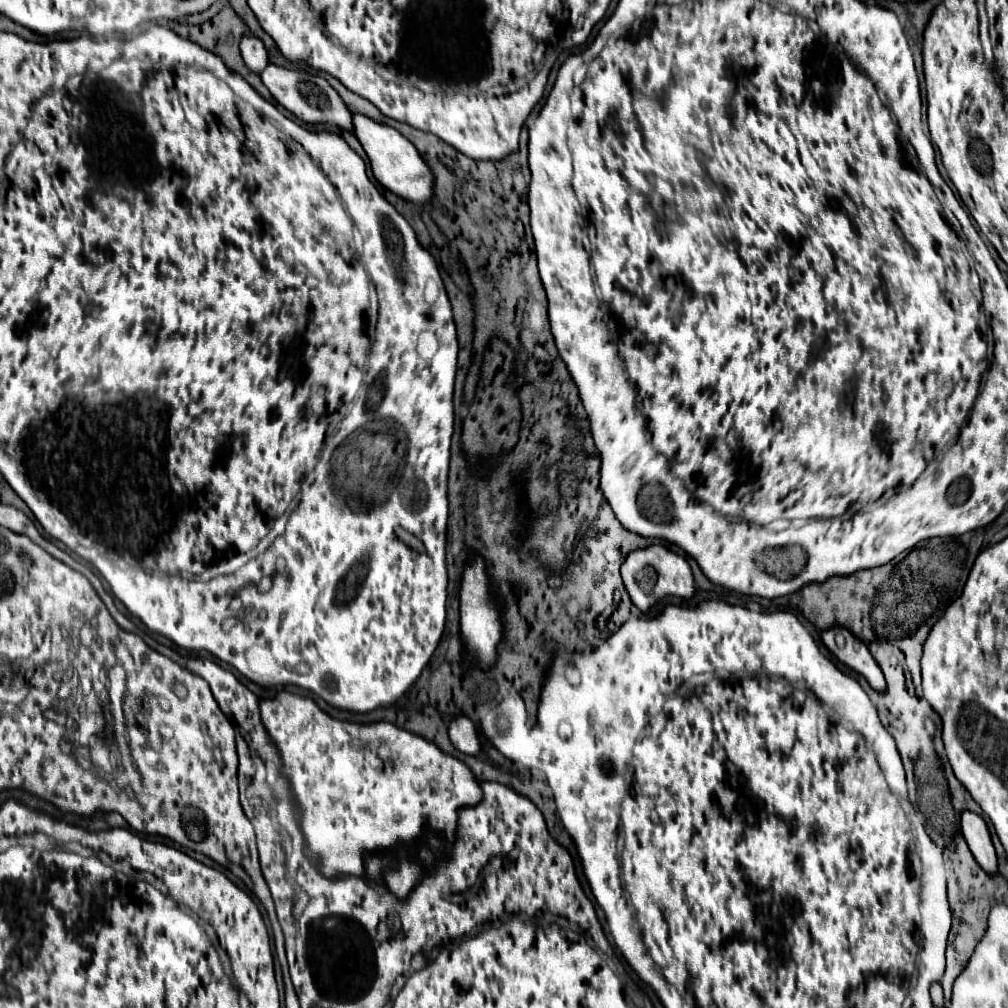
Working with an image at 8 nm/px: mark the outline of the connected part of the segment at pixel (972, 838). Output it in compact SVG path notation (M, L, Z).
M963 811L961 813L961 835L971 849L975 861L987 871L995 873L997 871L997 857L995 849L991 843L991 835L987 829L987 823L973 811Z

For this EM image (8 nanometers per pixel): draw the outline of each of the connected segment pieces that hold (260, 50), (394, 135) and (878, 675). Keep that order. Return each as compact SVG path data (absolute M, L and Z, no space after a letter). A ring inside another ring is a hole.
M247 35L241 39L239 43L239 49L241 49L241 57L245 61L245 65L253 71L253 73L261 73L265 69L265 65L269 63L267 61L267 51L261 43L261 39L257 39L255 35Z
M353 115L353 133L359 139L359 143L363 145L371 169L373 169L373 177L389 191L393 191L395 195L413 201L413 203L425 203L431 199L433 193L433 175L427 167L427 163L421 159L421 155L417 153L417 149L413 147L413 143L409 139L405 139L399 131L395 131L393 127L381 125L365 115Z
M831 627L831 629L821 631L821 641L841 663L845 663L851 669L855 669L857 673L865 675L865 679L871 683L873 689L877 689L877 691L885 689L883 673L879 669L877 661L873 659L873 655L869 653L867 645L861 639L857 639L853 633L849 633L843 627ZM835 633L843 633L843 637L845 637L843 647L835 645Z

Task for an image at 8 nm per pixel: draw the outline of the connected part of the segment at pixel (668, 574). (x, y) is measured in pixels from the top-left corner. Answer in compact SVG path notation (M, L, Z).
M651 545L645 549L631 551L621 565L621 577L623 577L623 583L625 583L633 603L641 611L647 611L651 605L655 605L665 595L691 597L695 591L693 573L691 573L687 561L681 555L665 549L663 545Z

